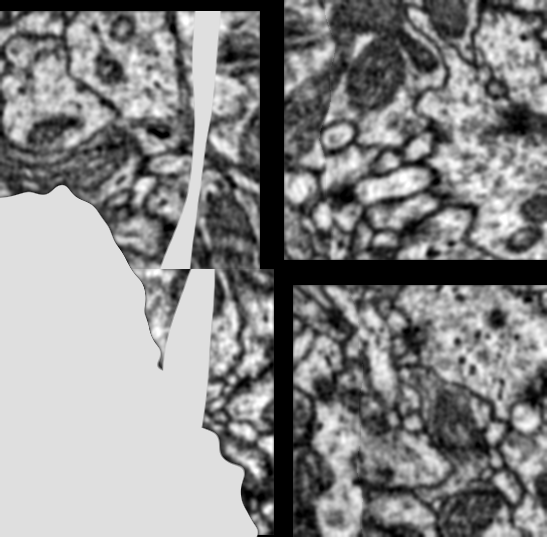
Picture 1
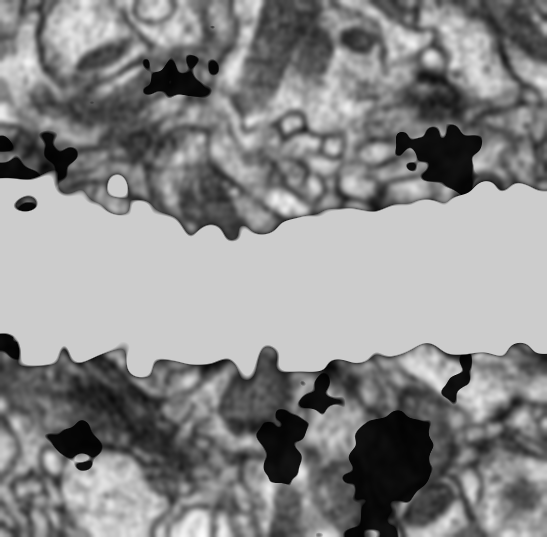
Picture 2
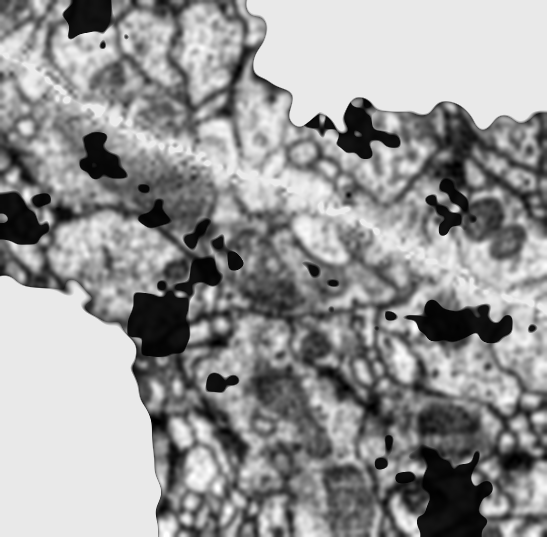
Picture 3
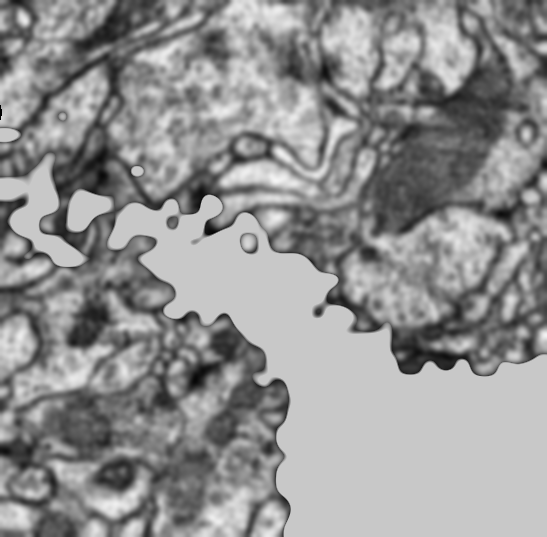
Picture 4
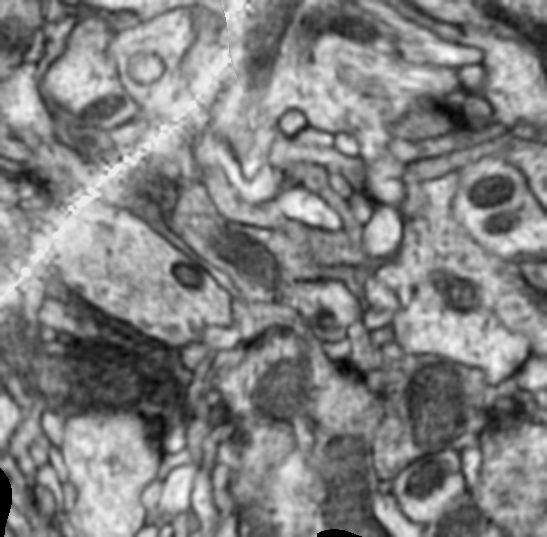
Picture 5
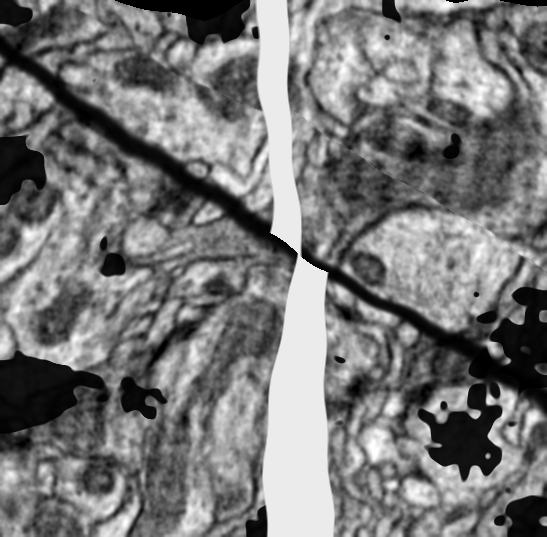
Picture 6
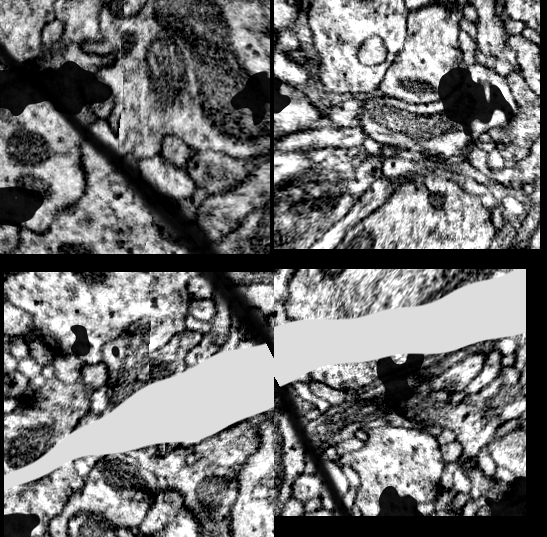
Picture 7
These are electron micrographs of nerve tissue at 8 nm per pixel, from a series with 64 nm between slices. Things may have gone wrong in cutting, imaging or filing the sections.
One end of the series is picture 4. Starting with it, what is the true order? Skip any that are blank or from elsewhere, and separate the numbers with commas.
4, 3, 6, 5, 2, 7, 1

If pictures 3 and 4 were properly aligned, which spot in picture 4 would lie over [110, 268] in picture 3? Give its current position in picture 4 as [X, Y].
[433, 263]

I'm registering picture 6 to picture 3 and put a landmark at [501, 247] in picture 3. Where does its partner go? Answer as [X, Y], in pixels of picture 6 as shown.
[6, 237]

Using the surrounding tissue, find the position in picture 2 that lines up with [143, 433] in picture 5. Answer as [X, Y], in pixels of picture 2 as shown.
[145, 476]

